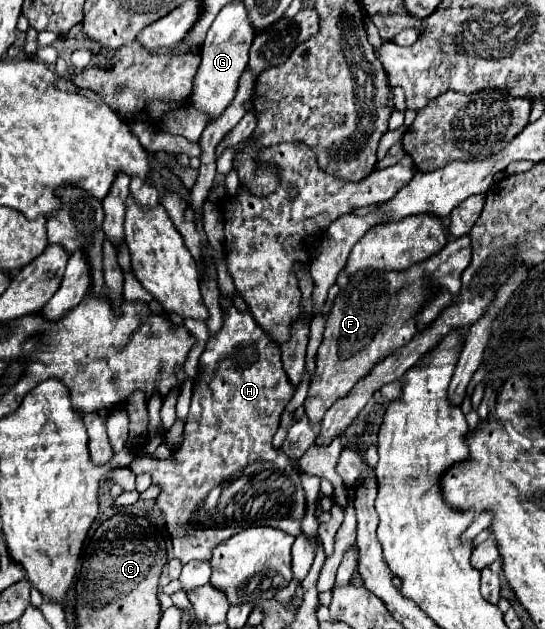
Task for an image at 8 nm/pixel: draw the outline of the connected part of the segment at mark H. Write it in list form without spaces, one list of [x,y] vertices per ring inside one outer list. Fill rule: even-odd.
[[[229,299],[221,301],[221,305],[227,309],[227,319],[221,331],[209,339],[201,355],[201,371],[193,385],[183,443],[165,461],[145,455],[131,463],[131,469],[149,471],[153,485],[161,489],[155,503],[165,517],[165,527],[173,543],[173,557],[181,563],[189,563],[193,559],[209,561],[215,545],[247,527],[267,525],[297,537],[301,533],[301,517],[305,511],[303,487],[297,471],[291,467],[289,459],[281,459],[283,451],[271,445],[279,427],[279,415],[293,397],[293,387],[283,371],[281,349],[277,343],[267,339],[251,313],[239,313]],[[211,487],[221,487],[217,503],[205,503]]]

